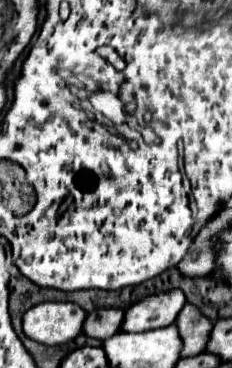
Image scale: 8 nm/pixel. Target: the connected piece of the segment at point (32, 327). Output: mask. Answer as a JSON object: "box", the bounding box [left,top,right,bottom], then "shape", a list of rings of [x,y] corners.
{"box":[24,302,86,346],"shape":[[[42,302],[24,314],[24,334],[54,346],[74,340],[84,326],[86,310],[74,302]]]}

